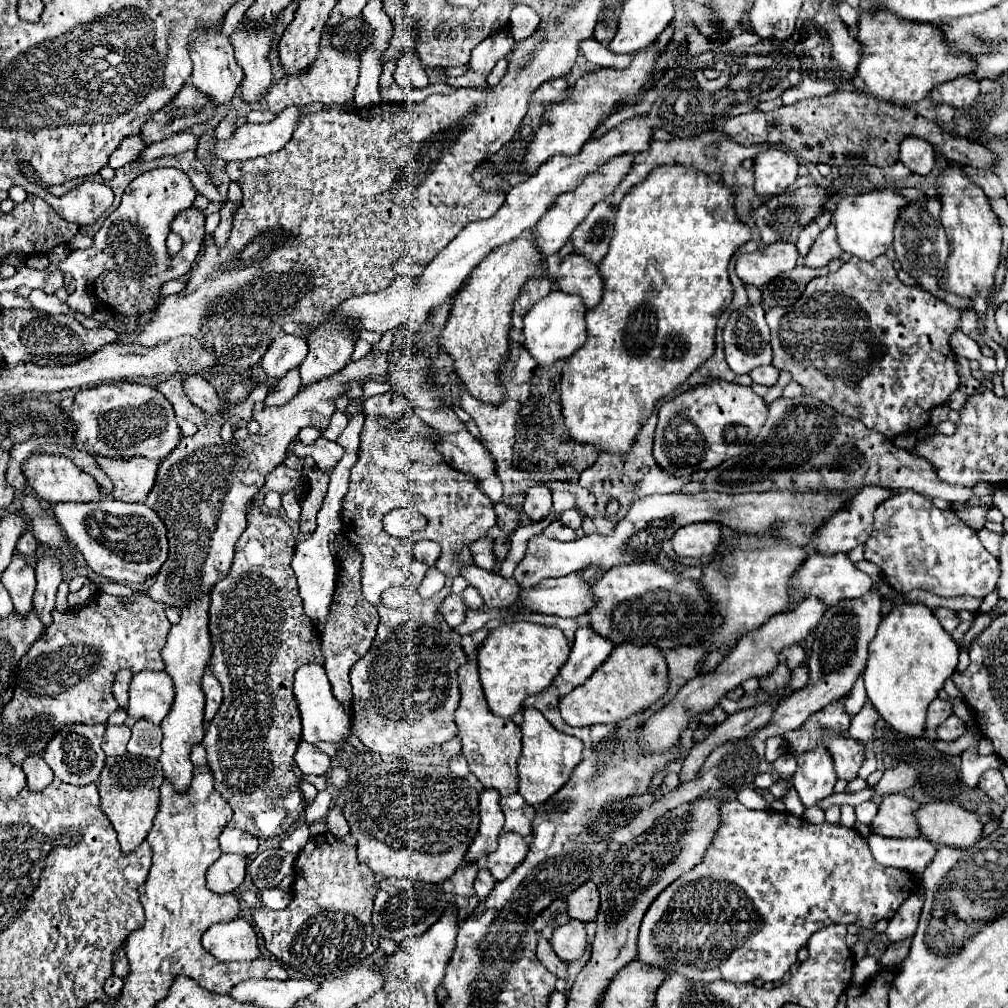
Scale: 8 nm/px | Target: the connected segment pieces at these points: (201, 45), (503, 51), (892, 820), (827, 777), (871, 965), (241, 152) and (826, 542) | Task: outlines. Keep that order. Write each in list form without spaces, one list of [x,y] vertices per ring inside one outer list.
[[[219,29],[193,35],[191,59],[193,59],[191,85],[197,91],[201,91],[201,95],[207,95],[209,101],[215,107],[223,107],[223,103],[231,101],[237,87],[239,87],[239,83],[241,83],[241,79],[243,79],[243,71],[241,71],[241,67],[237,65],[237,61],[233,57],[233,45],[229,43],[229,39],[225,35],[221,35]]]
[[[509,27],[485,37],[471,53],[471,61],[469,61],[469,73],[463,77],[449,77],[447,85],[449,87],[477,87],[477,89],[485,89],[485,75],[493,69],[493,65],[497,63],[497,59],[503,59],[509,55],[509,51],[513,49],[515,39],[513,33],[509,31]]]
[[[901,793],[883,797],[871,823],[873,833],[881,837],[919,837],[919,827],[913,819],[913,811],[917,807],[919,803]]]
[[[817,745],[811,751],[805,751],[795,757],[797,771],[793,775],[793,787],[797,789],[805,807],[813,807],[817,801],[833,793],[837,775],[833,759],[823,745]]]
[[[865,955],[865,957],[861,957],[861,959],[855,961],[853,983],[863,985],[863,983],[867,983],[877,971],[879,971],[879,961],[877,961],[873,955]]]
[[[285,107],[285,111],[275,115],[275,119],[269,123],[245,123],[237,127],[229,139],[215,143],[213,153],[229,163],[235,159],[243,161],[281,151],[301,119],[303,107]]]
[[[869,485],[863,489],[857,489],[853,497],[849,497],[849,501],[845,503],[845,507],[841,507],[839,511],[835,511],[833,517],[827,519],[827,523],[819,529],[817,539],[813,541],[815,549],[821,553],[849,553],[853,547],[865,543],[871,535],[871,525],[873,525],[873,513],[879,507],[879,503],[883,503],[885,499],[893,497],[893,493],[899,493],[895,489],[887,489],[883,485]]]

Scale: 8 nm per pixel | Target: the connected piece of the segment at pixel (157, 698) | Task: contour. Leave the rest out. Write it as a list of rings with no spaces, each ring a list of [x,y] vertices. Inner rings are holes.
[[[165,671],[135,673],[129,685],[129,705],[125,725],[131,727],[139,719],[147,719],[159,725],[169,713],[173,697],[175,697],[173,683]]]

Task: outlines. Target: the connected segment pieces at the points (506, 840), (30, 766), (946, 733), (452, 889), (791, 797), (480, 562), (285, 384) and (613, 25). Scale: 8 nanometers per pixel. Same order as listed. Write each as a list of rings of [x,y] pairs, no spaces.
[[[501,833],[499,845],[493,853],[487,855],[485,869],[491,871],[495,881],[501,881],[511,875],[511,871],[525,859],[527,843],[519,833]]]
[[[33,755],[33,757],[25,759],[23,761],[23,771],[25,771],[25,777],[27,777],[27,787],[33,793],[45,789],[53,781],[53,771],[49,769],[49,765],[39,755]]]
[[[949,715],[949,719],[945,719],[941,727],[937,727],[937,741],[955,741],[963,733],[965,733],[965,723],[959,717]]]
[[[463,863],[457,873],[453,873],[441,887],[451,895],[473,895],[473,881],[477,877],[477,863]]]
[[[791,789],[791,791],[783,797],[783,803],[785,803],[787,811],[793,813],[793,815],[797,815],[797,817],[801,817],[803,811],[805,811],[805,809],[797,809],[797,793],[795,793],[795,789]]]
[[[481,537],[473,543],[469,543],[469,551],[473,555],[473,561],[477,567],[481,569],[489,569],[493,571],[493,567],[497,565],[497,555],[495,555],[495,541],[491,541],[489,537]]]
[[[291,369],[291,371],[281,379],[281,387],[277,387],[275,393],[271,393],[271,395],[265,399],[265,407],[285,405],[285,401],[293,399],[293,395],[299,393],[299,385],[301,385],[299,369]]]
[[[603,11],[601,17],[599,17],[599,23],[595,27],[595,39],[601,43],[601,45],[609,45],[613,35],[615,35],[615,29],[617,29],[617,13],[613,11]]]

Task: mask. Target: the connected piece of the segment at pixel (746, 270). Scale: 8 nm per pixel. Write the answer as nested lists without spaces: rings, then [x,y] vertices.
[[[773,243],[749,255],[739,255],[735,271],[743,283],[763,287],[779,273],[791,271],[797,265],[797,247],[793,243]]]

